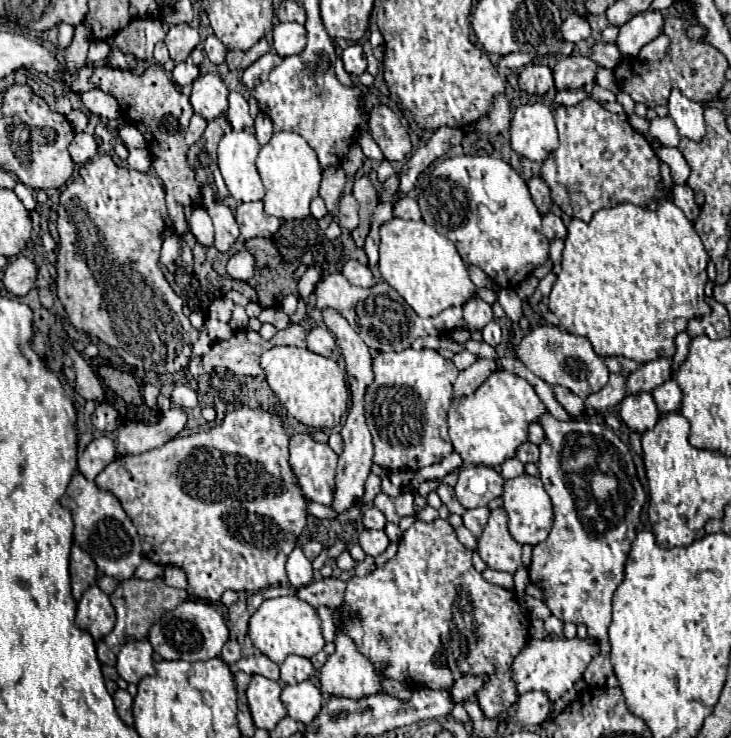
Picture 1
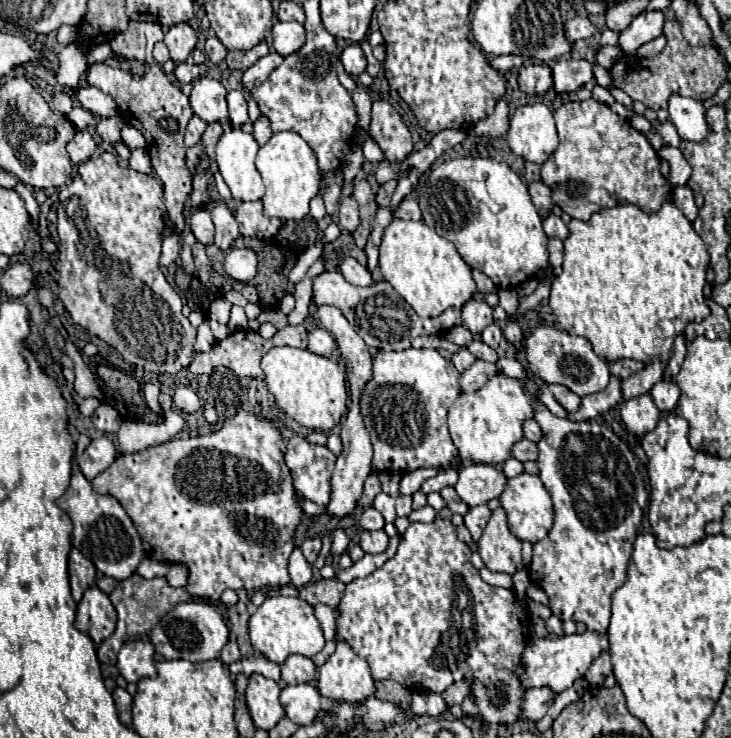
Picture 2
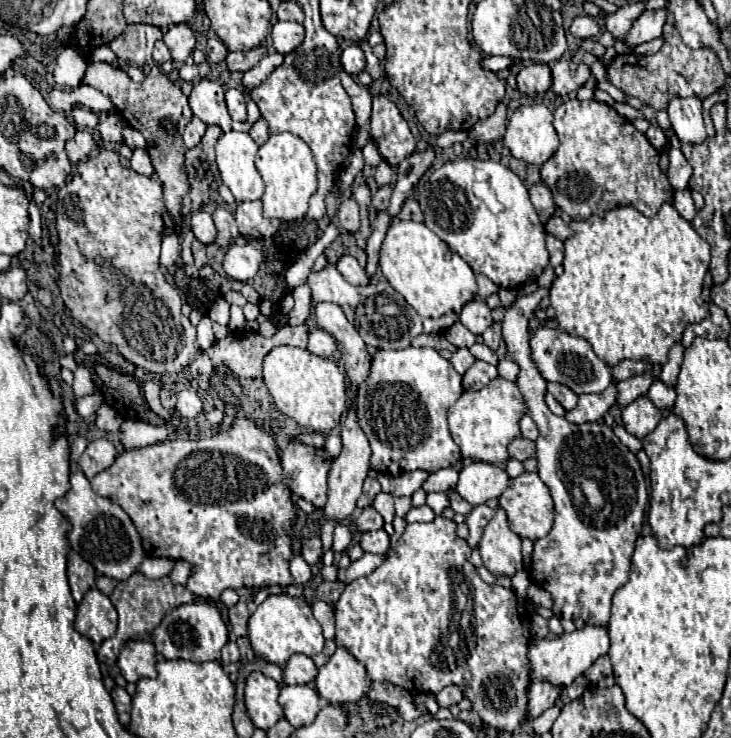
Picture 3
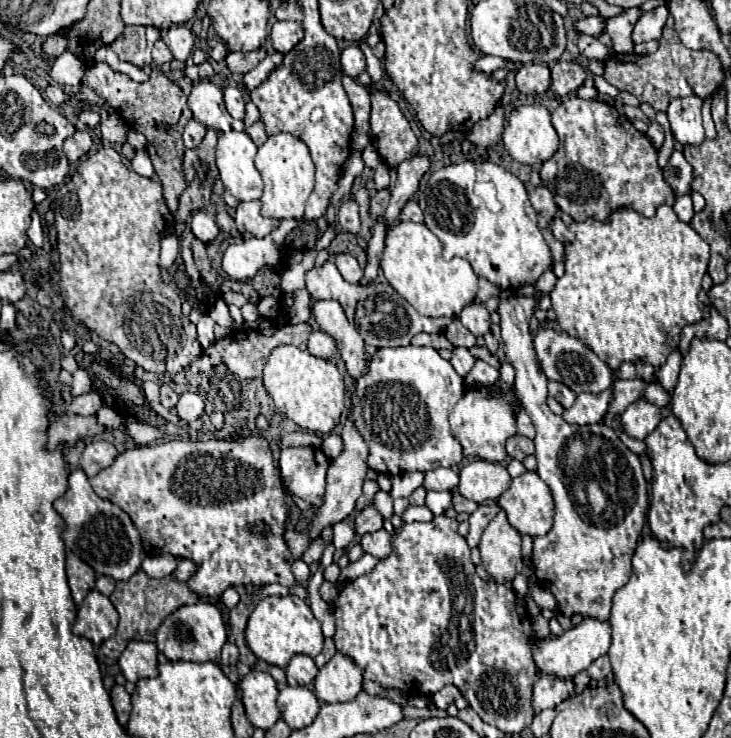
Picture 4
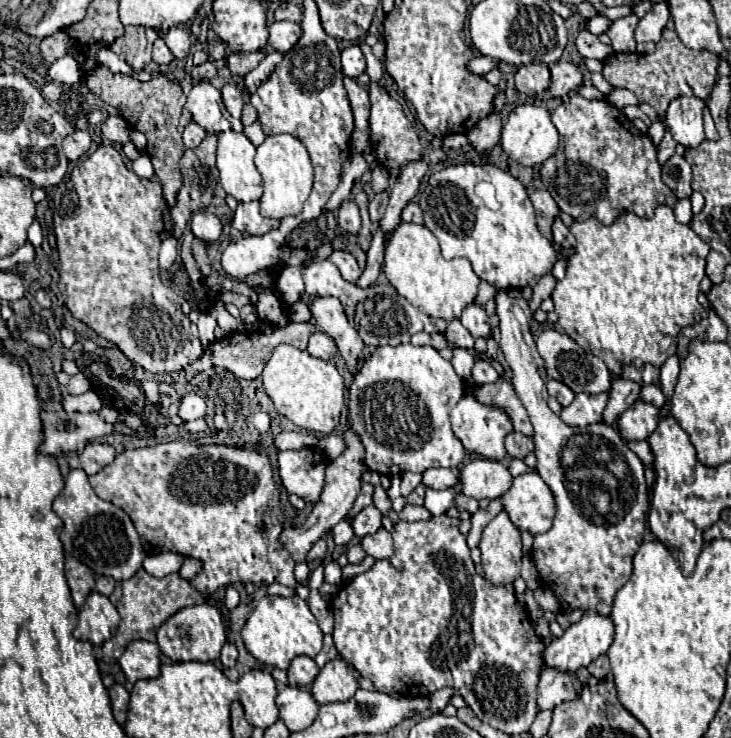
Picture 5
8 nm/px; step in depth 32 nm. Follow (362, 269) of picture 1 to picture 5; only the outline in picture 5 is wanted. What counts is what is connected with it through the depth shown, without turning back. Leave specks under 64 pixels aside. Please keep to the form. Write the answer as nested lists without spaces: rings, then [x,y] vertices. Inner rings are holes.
[[[332,250],[332,254],[328,258],[338,266],[338,270],[340,270],[340,274],[342,274],[344,280],[356,282],[360,278],[362,272],[358,268],[356,258],[350,252],[346,252],[346,250]]]

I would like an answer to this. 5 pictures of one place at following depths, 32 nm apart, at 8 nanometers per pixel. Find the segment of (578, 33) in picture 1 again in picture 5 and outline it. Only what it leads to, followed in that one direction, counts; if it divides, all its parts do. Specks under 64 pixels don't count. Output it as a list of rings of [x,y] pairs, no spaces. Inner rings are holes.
[[[596,16],[596,18],[588,20],[584,26],[586,26],[592,34],[600,36],[600,34],[604,34],[604,32],[610,28],[610,24],[612,24],[612,22],[610,22],[606,16]]]

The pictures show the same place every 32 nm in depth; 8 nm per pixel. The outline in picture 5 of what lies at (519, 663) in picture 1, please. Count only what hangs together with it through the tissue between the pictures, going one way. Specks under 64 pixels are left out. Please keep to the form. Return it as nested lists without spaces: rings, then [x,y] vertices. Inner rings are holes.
[[[584,612],[584,616],[576,622],[576,624],[570,624],[568,630],[564,630],[564,636],[562,638],[554,638],[546,644],[546,650],[542,654],[544,658],[544,664],[546,666],[554,666],[558,670],[570,670],[570,672],[576,672],[578,668],[582,666],[588,666],[592,660],[596,660],[600,654],[606,654],[606,650],[610,648],[614,640],[614,624],[612,624],[612,618],[610,616],[600,616],[598,612]]]

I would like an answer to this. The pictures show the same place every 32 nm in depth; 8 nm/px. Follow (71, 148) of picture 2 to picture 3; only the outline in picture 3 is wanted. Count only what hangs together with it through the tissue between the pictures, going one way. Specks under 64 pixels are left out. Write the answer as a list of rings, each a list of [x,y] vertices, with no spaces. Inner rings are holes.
[[[78,130],[76,136],[74,136],[72,140],[68,140],[68,144],[66,144],[66,154],[68,154],[70,162],[76,164],[76,162],[84,160],[84,158],[92,152],[92,148],[94,148],[94,140],[92,140],[90,132]]]

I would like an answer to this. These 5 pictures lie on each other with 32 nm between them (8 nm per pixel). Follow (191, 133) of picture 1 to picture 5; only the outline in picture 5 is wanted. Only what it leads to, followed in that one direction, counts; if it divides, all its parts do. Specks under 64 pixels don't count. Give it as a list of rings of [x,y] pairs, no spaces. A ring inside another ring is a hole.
[[[190,122],[186,126],[186,130],[184,130],[184,144],[186,144],[186,148],[198,148],[200,142],[204,140],[204,136],[206,136],[206,130],[202,126],[198,126],[196,122]]]

